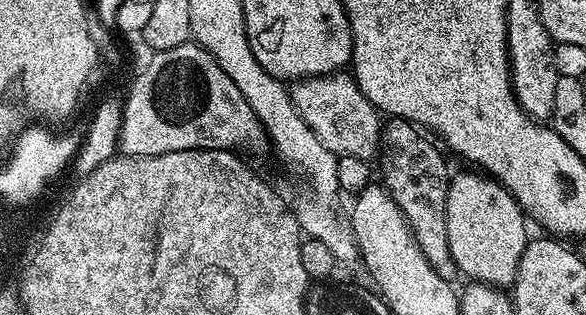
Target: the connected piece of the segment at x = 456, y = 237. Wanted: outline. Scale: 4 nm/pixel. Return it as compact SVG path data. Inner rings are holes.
M462 172L449 181L448 250L462 276L470 276L466 278L480 284L510 286L518 273L520 254L524 254L526 249L528 220L522 207L503 184L489 175L474 172Z

